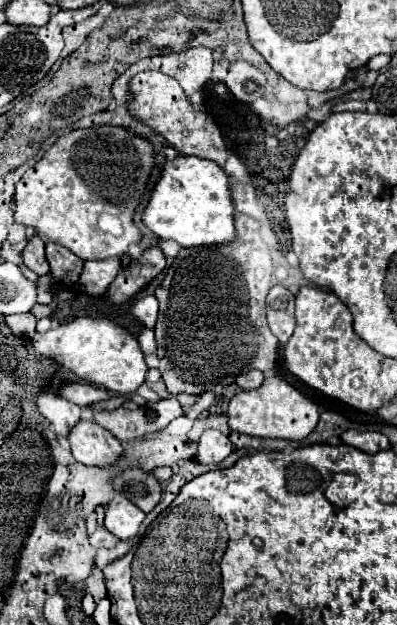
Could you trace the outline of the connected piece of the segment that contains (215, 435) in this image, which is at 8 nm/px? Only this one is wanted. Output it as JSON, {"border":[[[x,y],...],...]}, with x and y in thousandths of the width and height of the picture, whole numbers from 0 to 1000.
{"border":[[[519,688],[499,707],[494,736],[509,742],[549,742],[584,723],[584,707],[549,688]]]}

